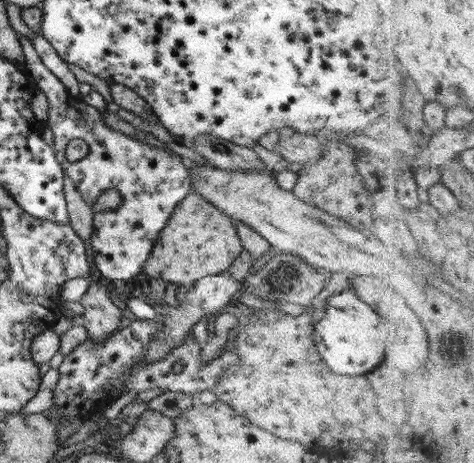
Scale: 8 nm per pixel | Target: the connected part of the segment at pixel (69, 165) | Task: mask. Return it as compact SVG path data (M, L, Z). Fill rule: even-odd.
M19 38L25 64L23 69L29 76L30 84L46 97L48 112L47 125L53 136L52 150L62 167L64 177L70 178L75 189L88 205L106 190L116 190L120 195L120 204L114 209L93 211L91 216L90 252L94 266L104 278L111 281L128 281L142 272L146 259L150 256L158 233L166 226L174 207L191 192L191 178L185 161L175 153L161 148L148 146L141 140L126 136L107 127L101 120L102 114L94 109L92 120L78 118L76 98L71 96L65 86L56 78L38 58L32 43ZM72 138L81 138L86 142L90 158L74 162L66 161L64 148Z

